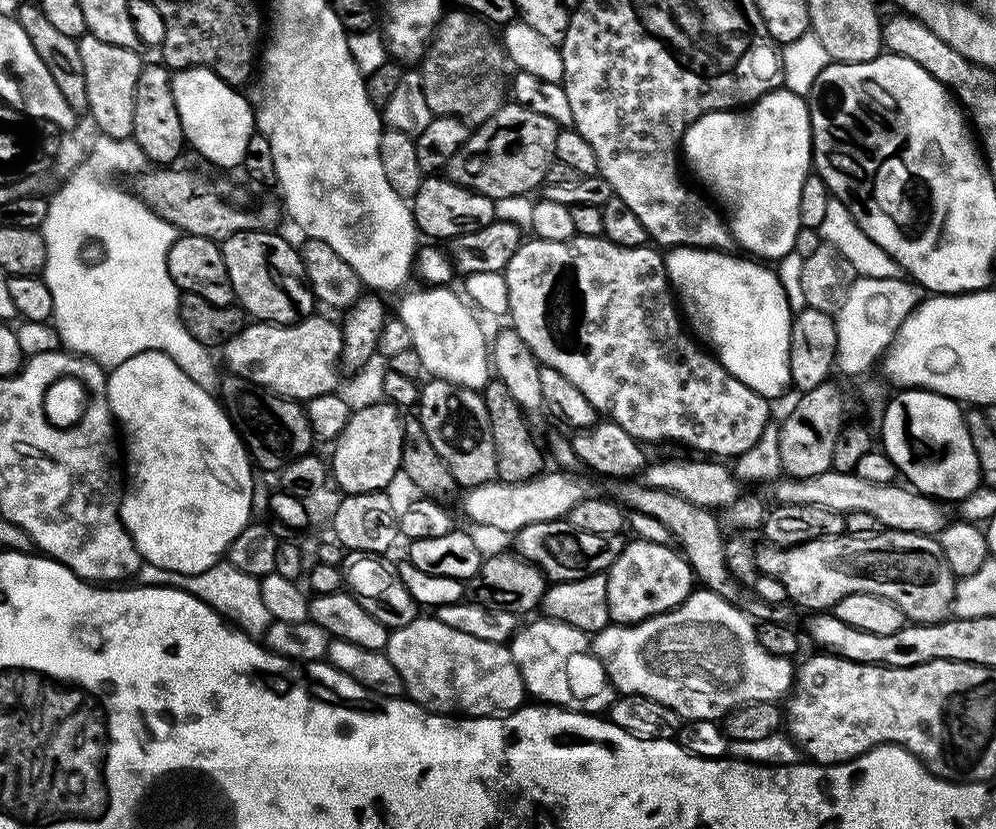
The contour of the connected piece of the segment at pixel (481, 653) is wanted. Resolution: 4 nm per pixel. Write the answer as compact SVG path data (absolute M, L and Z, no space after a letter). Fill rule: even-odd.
M421 615L406 626L391 629L386 651L390 662L394 664L394 670L402 678L407 699L421 708L441 714L463 714L465 717L475 718L502 716L516 711L525 703L522 674L508 644L482 642L482 638L473 638L470 634L462 634L462 630L453 630L451 626L443 625L436 620L435 615Z

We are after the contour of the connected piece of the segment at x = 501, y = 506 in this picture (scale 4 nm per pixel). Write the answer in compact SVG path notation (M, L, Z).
M552 472L549 476L537 474L523 482L493 482L477 488L467 489L464 495L464 512L476 524L493 528L496 532L521 532L527 524L546 522L567 517L586 491L576 480L571 480L564 472Z

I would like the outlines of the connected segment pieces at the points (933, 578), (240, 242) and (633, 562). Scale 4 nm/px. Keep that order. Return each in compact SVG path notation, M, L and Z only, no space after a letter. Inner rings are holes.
M876 530L873 536L823 536L810 542L787 546L763 546L754 552L755 566L763 575L778 578L786 586L786 594L791 603L801 604L808 610L832 610L836 603L850 594L874 594L886 598L902 610L905 621L913 624L939 624L950 612L952 596L958 583L944 557L938 551L938 544L931 535L918 532L893 532Z
M253 230L239 232L226 238L220 244L220 249L226 262L226 270L230 274L232 295L238 301L239 307L253 321L267 322L270 324L295 324L305 315L304 307L308 304L308 292L296 279L302 276L302 256L288 240L283 240L276 230Z
M631 540L624 545L624 549L614 558L614 562L607 570L606 602L608 614L613 624L637 624L647 616L657 616L677 608L686 597L694 591L692 575L694 569L675 547L667 548L664 544L655 544L652 540Z

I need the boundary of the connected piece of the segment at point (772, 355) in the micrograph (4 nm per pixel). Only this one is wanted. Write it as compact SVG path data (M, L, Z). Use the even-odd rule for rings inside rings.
M673 248L667 253L664 271L668 273L668 283L679 307L684 307L683 315L688 315L687 323L696 327L695 335L708 336L712 343L711 351L728 373L738 378L750 390L759 396L773 398L789 391L792 375L788 365L790 350L790 330L792 329L793 311L788 310L789 295L781 277L775 276L768 268L755 264L755 259L738 260L724 250L705 248Z

